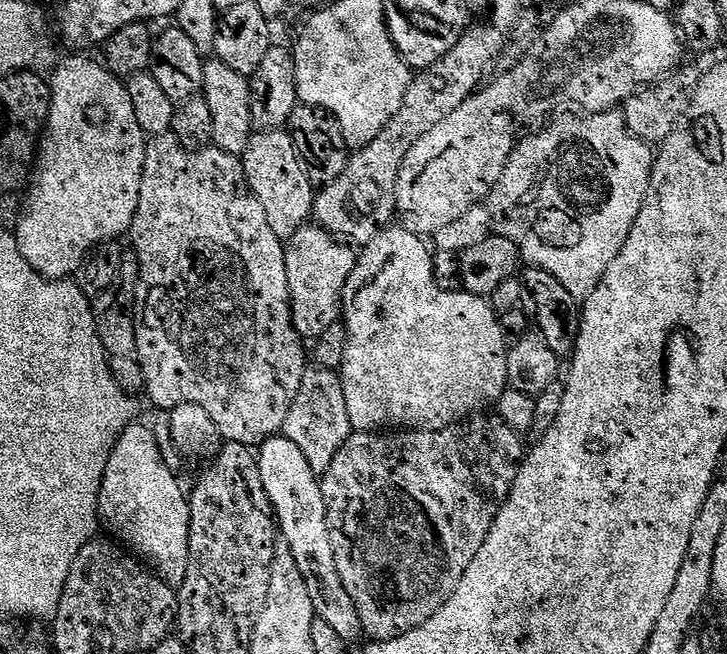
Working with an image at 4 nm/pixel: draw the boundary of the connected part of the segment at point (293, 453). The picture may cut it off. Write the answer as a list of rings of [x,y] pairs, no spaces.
[[[283,434],[264,441],[258,448],[258,463],[262,486],[272,503],[278,528],[328,528],[328,511],[324,490],[317,472],[306,462],[306,454]]]

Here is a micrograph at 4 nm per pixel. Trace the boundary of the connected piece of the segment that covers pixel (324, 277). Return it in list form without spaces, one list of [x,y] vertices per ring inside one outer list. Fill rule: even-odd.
[[[311,227],[298,229],[292,237],[287,237],[284,246],[292,316],[300,316],[300,308],[308,308],[308,316],[328,316],[328,308],[332,308],[333,318],[339,321],[342,316],[344,287],[356,265],[357,253],[347,243],[331,236],[326,229]],[[300,296],[304,296],[304,300],[300,300]]]

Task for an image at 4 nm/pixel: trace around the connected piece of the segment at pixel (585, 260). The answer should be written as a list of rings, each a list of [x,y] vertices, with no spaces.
[[[613,110],[575,115],[564,116],[561,120],[553,119],[551,121],[553,124],[549,128],[541,127],[539,130],[525,135],[513,147],[510,158],[506,162],[506,170],[502,170],[502,178],[498,178],[498,182],[492,187],[492,194],[486,207],[488,207],[489,214],[492,215],[492,224],[496,227],[493,229],[499,235],[510,238],[510,242],[516,244],[516,249],[519,250],[521,257],[531,267],[546,270],[546,274],[558,278],[558,282],[562,282],[562,286],[566,286],[566,290],[577,302],[580,302],[596,289],[598,282],[602,282],[602,274],[606,274],[606,270],[610,270],[610,262],[614,262],[614,258],[618,258],[622,246],[626,246],[626,238],[630,238],[630,230],[638,218],[638,210],[642,210],[642,202],[648,193],[648,183],[652,177],[654,152],[649,145],[645,144],[643,140],[639,140],[629,130],[628,124],[624,121],[623,111]]]

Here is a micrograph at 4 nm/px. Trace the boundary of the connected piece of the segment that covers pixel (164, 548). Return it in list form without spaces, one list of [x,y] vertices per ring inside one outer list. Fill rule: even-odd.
[[[140,423],[129,424],[106,462],[98,520],[125,544],[121,545],[133,557],[143,561],[164,583],[179,589],[188,573],[189,497],[168,469],[155,434]]]

